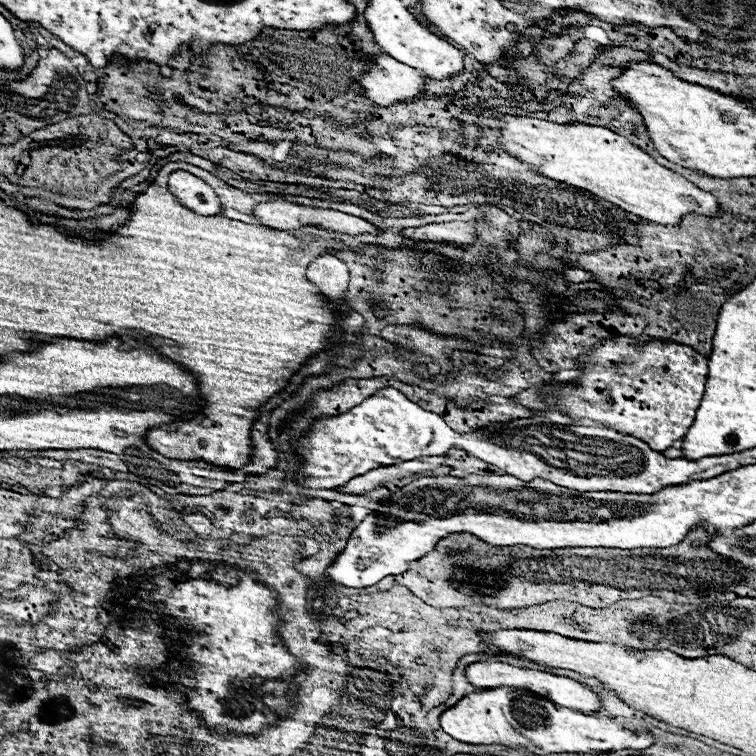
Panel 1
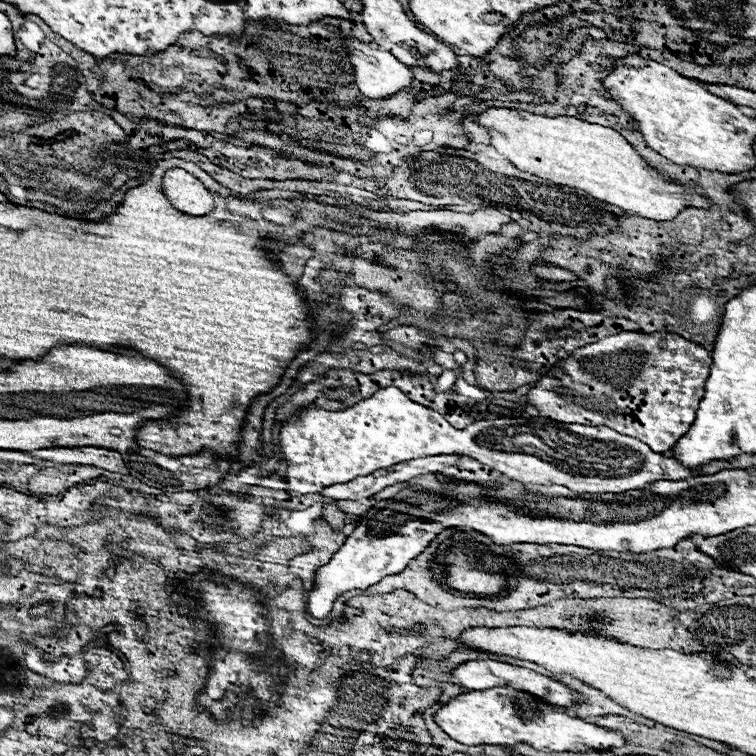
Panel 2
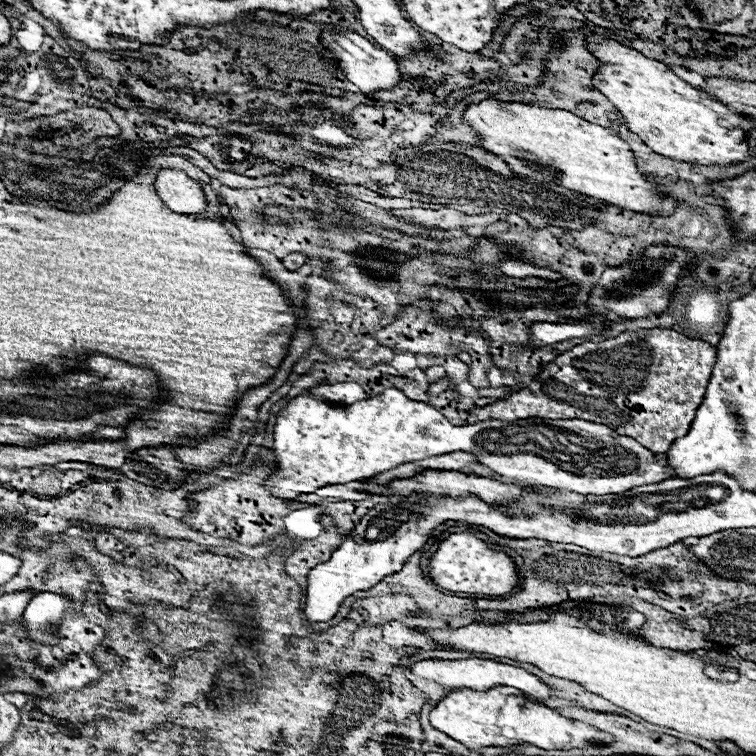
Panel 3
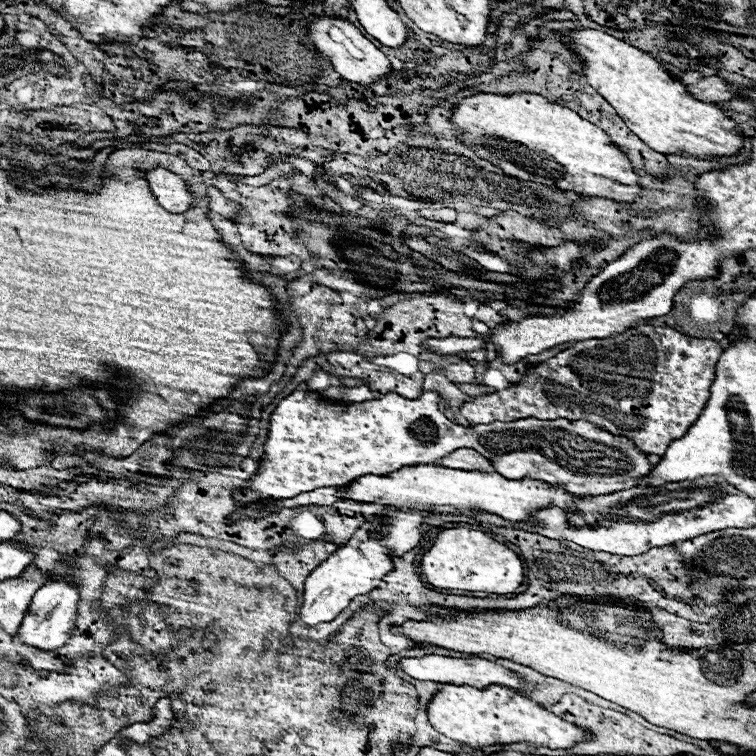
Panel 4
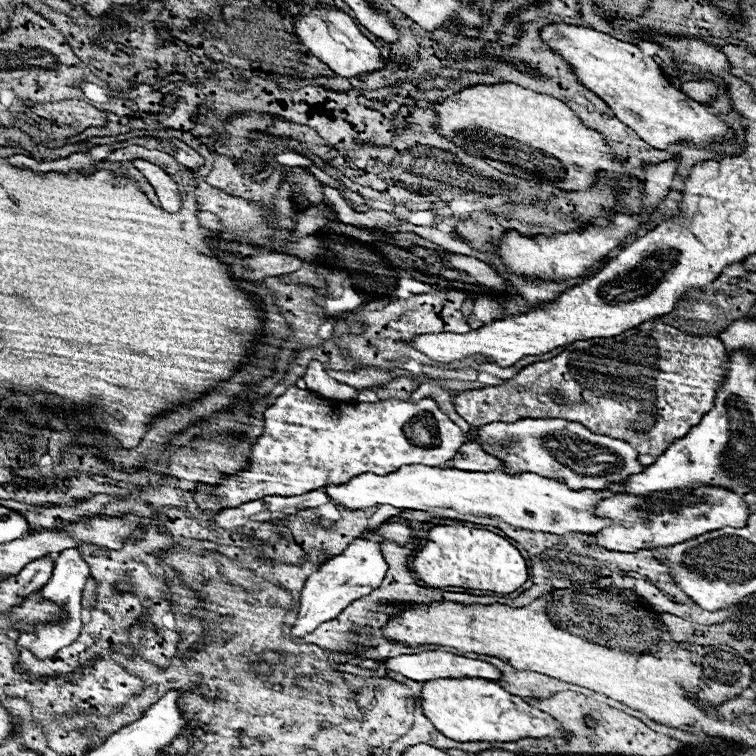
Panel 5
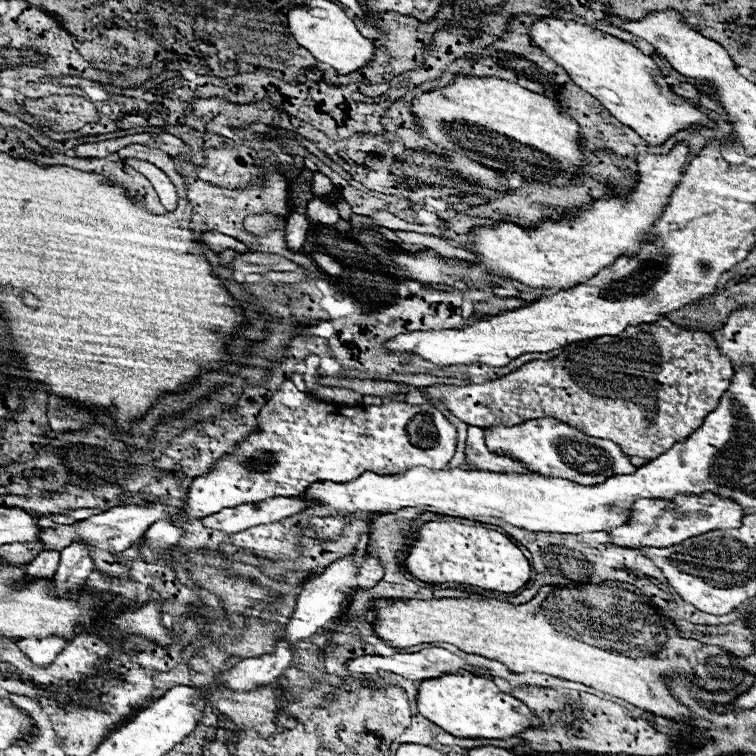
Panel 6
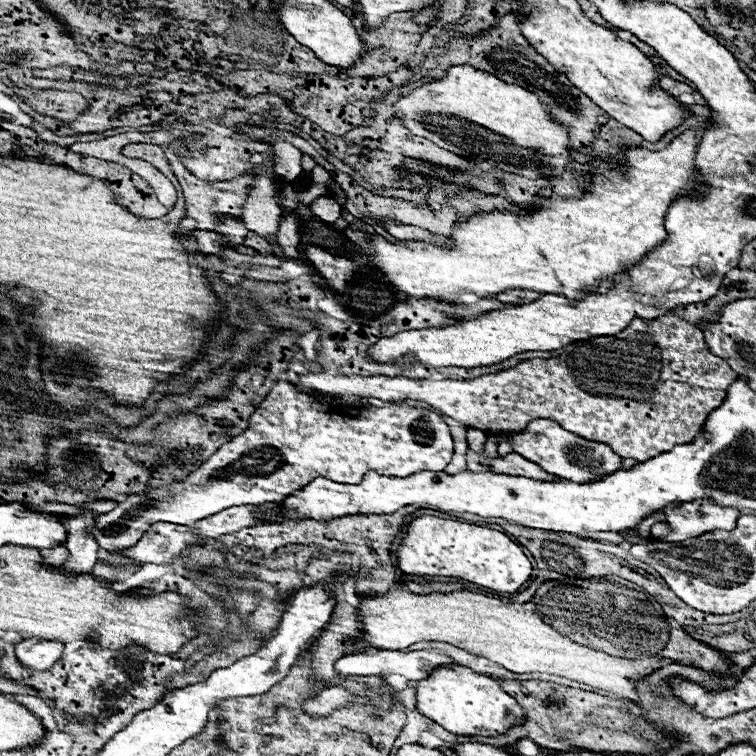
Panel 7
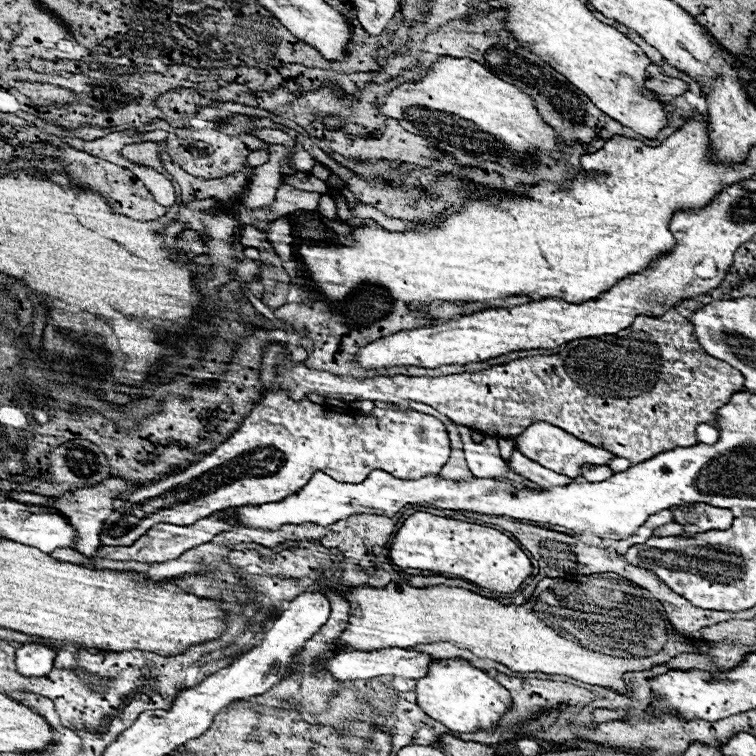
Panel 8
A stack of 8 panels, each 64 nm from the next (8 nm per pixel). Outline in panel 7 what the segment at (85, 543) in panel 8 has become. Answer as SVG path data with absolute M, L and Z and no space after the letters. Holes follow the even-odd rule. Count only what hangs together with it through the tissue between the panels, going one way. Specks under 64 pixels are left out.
M82 514L82 516L72 516L68 518L68 540L66 540L66 550L68 558L62 564L62 568L68 574L90 574L92 566L96 564L98 556L98 544L92 538L90 530L94 526L96 514Z

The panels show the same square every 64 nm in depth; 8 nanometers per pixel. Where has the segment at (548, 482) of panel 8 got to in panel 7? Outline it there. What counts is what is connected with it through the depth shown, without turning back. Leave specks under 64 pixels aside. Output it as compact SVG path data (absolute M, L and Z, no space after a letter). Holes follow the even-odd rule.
M508 454L508 456L498 456L494 458L490 464L490 470L500 472L500 474L510 474L510 476L528 476L528 478L544 478L552 480L556 476L552 474L544 474L544 470L540 470L536 464L528 462L526 458L520 458L520 454Z

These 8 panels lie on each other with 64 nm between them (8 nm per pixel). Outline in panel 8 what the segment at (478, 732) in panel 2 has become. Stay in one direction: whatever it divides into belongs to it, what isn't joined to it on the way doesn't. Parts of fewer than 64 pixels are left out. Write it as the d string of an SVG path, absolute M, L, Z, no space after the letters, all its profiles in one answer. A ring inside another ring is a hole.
M436 660L424 678L416 684L416 700L422 712L444 724L450 732L494 732L506 710L512 708L512 698L490 674L470 666L464 660Z

